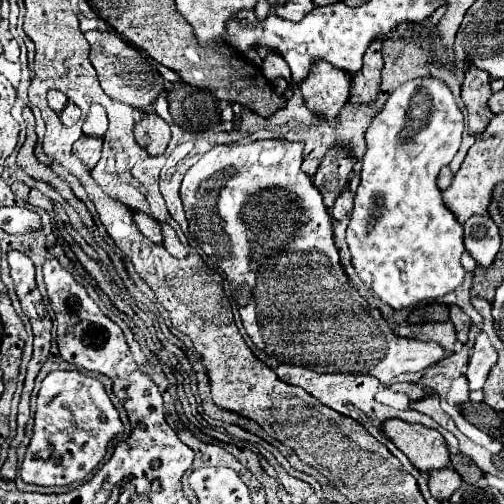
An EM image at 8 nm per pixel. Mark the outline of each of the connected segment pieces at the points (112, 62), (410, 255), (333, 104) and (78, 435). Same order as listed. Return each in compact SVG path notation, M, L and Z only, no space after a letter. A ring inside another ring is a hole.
M86 31L84 37L90 43L90 61L98 73L98 81L104 93L114 101L146 111L164 91L164 79L158 73L154 61L112 31Z
M434 77L414 79L398 87L366 131L368 147L362 159L362 179L356 189L354 209L346 229L346 243L358 277L394 311L402 311L424 299L438 299L456 291L464 283L466 269L460 263L464 253L462 225L446 209L440 189L436 187L440 169L458 153L462 131L464 119L450 89Z
M318 61L310 75L300 83L302 99L306 107L320 115L320 119L332 119L340 113L350 97L350 81L344 71L332 67L326 61Z
M52 371L46 375L38 391L36 413L34 413L34 435L26 449L26 457L20 467L20 477L24 479L24 483L56 485L56 487L84 481L102 463L108 443L122 431L124 431L124 425L120 421L120 415L112 405L104 385L98 379L82 371ZM74 415L80 415L80 425L74 423Z

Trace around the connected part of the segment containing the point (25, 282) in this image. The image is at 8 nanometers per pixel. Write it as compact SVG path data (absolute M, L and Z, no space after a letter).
M10 251L8 263L10 263L10 275L14 279L16 291L36 291L34 263L20 251Z

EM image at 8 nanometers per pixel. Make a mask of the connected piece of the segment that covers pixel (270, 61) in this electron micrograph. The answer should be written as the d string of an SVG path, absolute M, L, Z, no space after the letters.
M268 51L264 61L262 61L262 73L268 81L276 79L276 77L284 77L286 81L290 81L290 67L288 63L282 59L280 53L276 51Z

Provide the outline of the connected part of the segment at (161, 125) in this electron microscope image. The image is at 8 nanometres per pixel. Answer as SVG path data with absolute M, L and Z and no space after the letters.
M146 113L144 119L134 127L136 143L148 151L148 155L158 157L166 151L166 145L170 141L170 127L164 119L160 119L154 113Z

